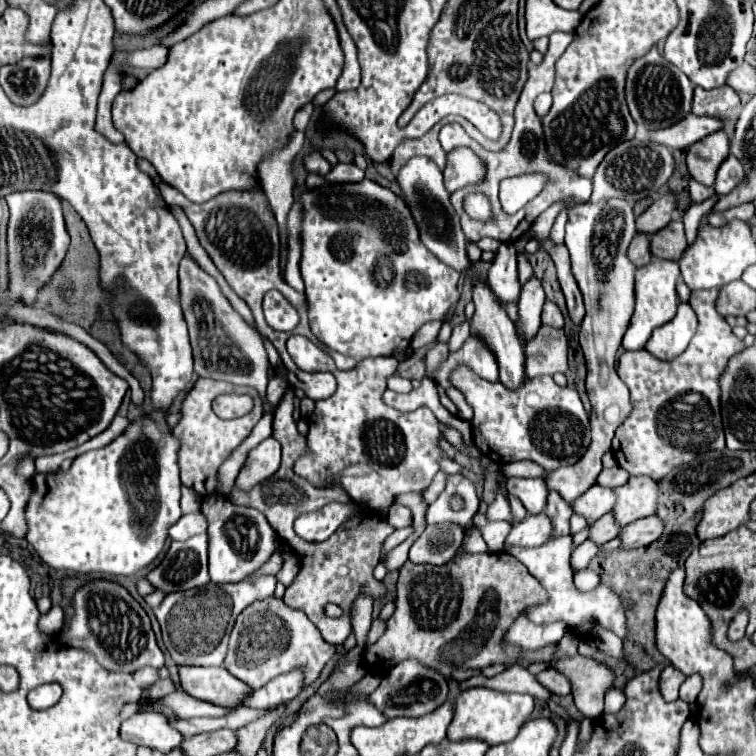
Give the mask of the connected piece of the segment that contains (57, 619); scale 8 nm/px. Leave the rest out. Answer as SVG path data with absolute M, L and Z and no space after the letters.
M53 605L51 609L40 616L38 628L46 634L57 634L63 626L64 611L58 605Z

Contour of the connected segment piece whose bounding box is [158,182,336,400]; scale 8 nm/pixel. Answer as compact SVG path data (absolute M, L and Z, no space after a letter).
M166 182L158 184L160 196L164 198L164 202L168 206L180 206L184 210L184 214L188 216L188 220L192 222L196 236L200 240L200 244L204 246L204 250L208 252L208 256L212 258L212 262L216 264L216 268L224 274L226 282L232 286L232 290L250 306L256 326L258 330L276 346L276 350L280 352L280 358L284 362L284 366L288 368L288 378L294 386L302 388L306 392L306 396L310 396L312 400L322 400L334 394L336 390L336 378L332 372L302 372L298 366L294 366L292 358L286 352L286 340L292 336L292 332L276 332L272 330L262 314L262 298L268 290L280 290L294 306L296 310L300 310L300 326L296 328L296 334L302 334L306 338L310 338L316 346L322 348L322 344L316 340L316 336L310 330L308 324L308 300L304 292L298 292L294 288L290 288L282 274L280 274L280 232L278 232L278 224L276 218L272 214L272 208L266 200L264 194L244 194L244 192L228 192L228 194L218 194L216 198L204 202L204 204L194 204L190 202L182 192L178 192L176 188L168 186Z

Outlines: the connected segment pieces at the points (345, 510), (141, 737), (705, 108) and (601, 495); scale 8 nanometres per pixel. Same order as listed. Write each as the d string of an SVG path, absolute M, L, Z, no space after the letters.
M330 502L316 512L302 514L294 522L294 532L306 542L324 542L328 540L344 522L356 514L356 504Z
M156 712L136 714L136 718L124 722L120 736L128 742L136 742L138 746L152 746L164 754L178 748L184 740L182 734L172 728L162 714Z
M720 86L716 90L704 90L694 88L694 102L692 102L692 114L696 116L716 116L716 114L728 114L732 122L728 122L726 132L732 134L732 126L736 122L736 106L740 104L738 94L730 86Z
M596 484L590 490L586 490L582 494L582 498L578 498L574 502L574 512L576 514L582 514L588 522L594 522L600 516L604 516L606 512L612 512L614 504L616 504L614 490Z

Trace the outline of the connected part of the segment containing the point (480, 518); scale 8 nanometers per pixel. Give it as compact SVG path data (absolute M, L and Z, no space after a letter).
M480 510L474 516L474 526L480 528L482 538L486 540L490 552L500 552L504 548L504 540L506 540L506 536L510 532L510 524L508 522L492 522L492 520L488 520L486 512Z

